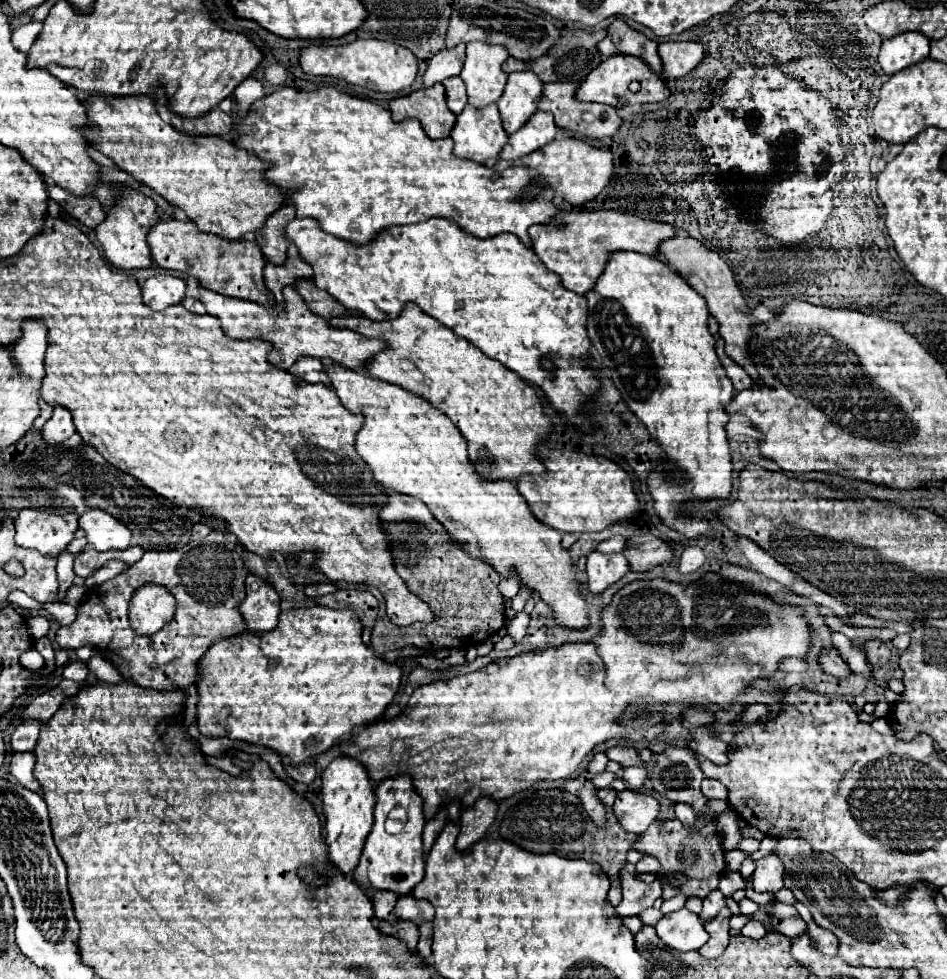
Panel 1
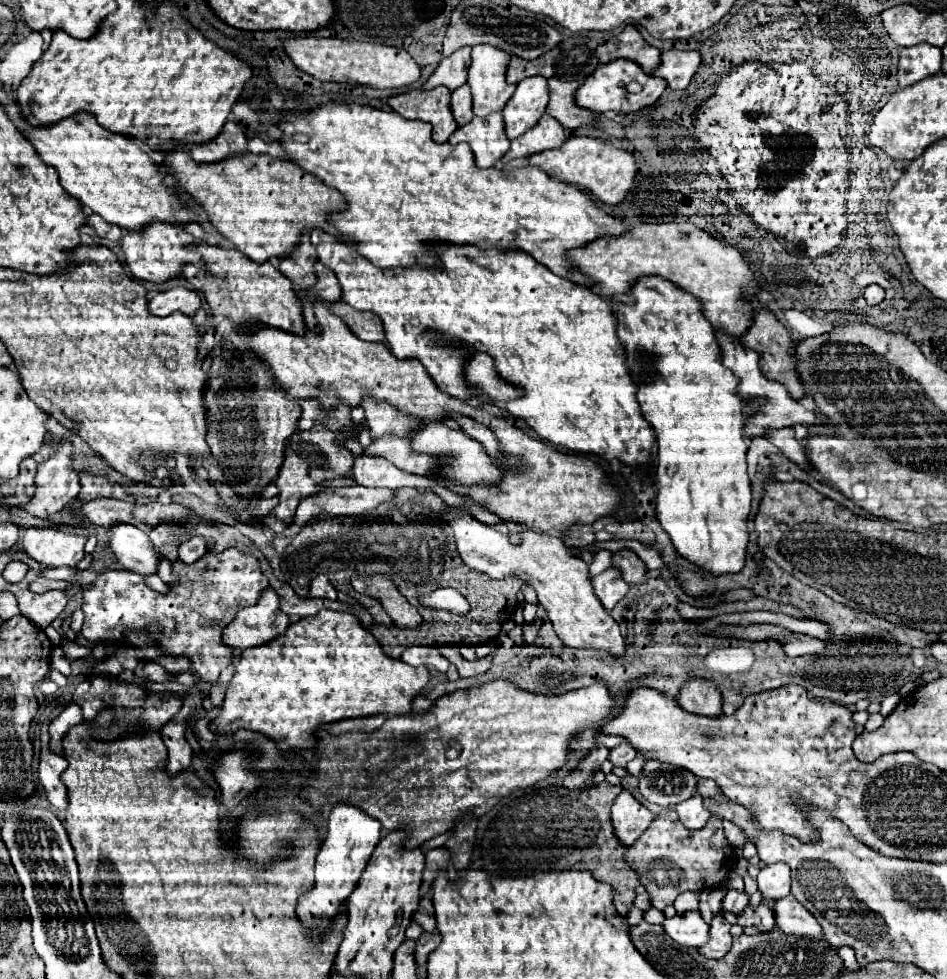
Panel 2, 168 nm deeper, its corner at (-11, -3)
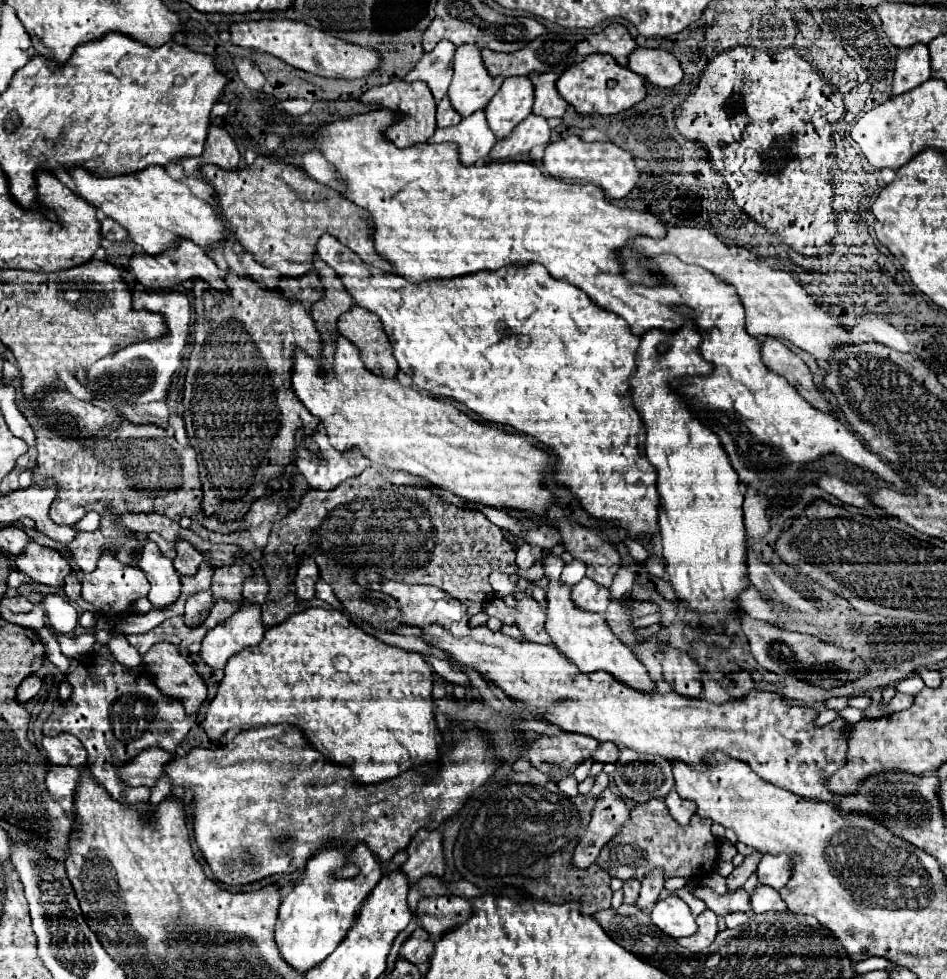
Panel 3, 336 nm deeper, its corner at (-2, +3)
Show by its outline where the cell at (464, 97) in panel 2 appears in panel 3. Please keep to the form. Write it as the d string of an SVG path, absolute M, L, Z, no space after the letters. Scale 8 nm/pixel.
M442 98L438 102L438 112L436 112L436 122L440 128L446 128L446 126L454 126L462 120L462 116L450 106L450 100L448 98Z

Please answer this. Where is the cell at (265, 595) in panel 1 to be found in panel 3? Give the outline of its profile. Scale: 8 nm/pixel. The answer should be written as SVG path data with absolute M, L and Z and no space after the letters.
M246 604L222 624L208 630L202 640L200 658L212 668L224 668L226 662L240 650L254 646L264 636L264 624L260 608L256 604Z

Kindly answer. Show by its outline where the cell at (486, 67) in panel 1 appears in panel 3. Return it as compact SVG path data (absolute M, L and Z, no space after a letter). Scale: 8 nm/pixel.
M474 44L456 48L454 78L448 88L452 108L460 116L470 116L476 110L484 110L492 96L500 90L504 78L492 78L482 64L480 50Z

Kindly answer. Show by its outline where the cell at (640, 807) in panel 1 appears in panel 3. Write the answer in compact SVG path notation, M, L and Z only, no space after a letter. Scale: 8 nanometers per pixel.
M602 790L596 798L596 804L590 814L590 824L586 828L586 834L580 838L572 864L574 868L588 868L596 862L596 856L600 854L602 846L628 822L630 812L622 798L614 796L612 790Z

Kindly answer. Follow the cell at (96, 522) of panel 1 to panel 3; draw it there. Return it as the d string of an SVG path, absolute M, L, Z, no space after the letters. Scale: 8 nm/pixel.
M148 540L144 550L138 552L136 560L138 560L138 568L144 570L148 582L150 582L148 600L150 600L152 608L162 610L162 608L174 604L180 598L182 586L180 586L178 572L172 566L172 560L166 558L152 540Z

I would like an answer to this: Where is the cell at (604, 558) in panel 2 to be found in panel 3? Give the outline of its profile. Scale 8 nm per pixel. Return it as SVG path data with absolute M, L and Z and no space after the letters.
M572 560L562 570L562 582L566 582L568 586L574 586L584 578L584 574L586 574L586 564L578 562L578 560Z

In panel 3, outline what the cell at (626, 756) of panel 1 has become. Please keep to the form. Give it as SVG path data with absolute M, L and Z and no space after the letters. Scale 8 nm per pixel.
M602 742L598 746L598 750L594 750L594 754L590 756L594 762L616 762L618 760L618 746L614 742Z

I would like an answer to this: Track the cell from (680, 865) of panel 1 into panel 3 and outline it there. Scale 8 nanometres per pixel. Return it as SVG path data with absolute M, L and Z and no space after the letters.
M664 800L636 804L630 808L628 824L600 850L596 864L612 878L620 880L642 880L642 876L652 868L662 868L666 878L684 876L698 880L712 874L718 862L718 840L712 836L710 826L712 820L704 820L696 814L688 826L680 826L670 816Z

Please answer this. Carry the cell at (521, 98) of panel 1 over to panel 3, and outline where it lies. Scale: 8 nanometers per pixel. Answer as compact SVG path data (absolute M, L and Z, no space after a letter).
M526 76L506 78L496 96L484 108L486 120L498 140L506 138L530 112L534 104L534 88Z

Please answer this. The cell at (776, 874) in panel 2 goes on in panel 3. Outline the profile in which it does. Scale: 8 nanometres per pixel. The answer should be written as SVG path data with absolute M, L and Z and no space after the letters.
M764 854L756 868L756 876L760 884L780 890L792 878L792 858L788 854Z

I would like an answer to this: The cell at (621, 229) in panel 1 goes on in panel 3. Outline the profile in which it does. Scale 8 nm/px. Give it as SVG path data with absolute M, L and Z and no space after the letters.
M670 226L666 238L654 240L654 238L638 238L632 242L630 248L626 248L626 278L630 282L646 282L656 284L654 276L646 274L642 270L638 258L642 254L674 254L686 264L696 264L706 270L710 270L714 276L730 282L738 296L744 302L746 310L746 330L754 338L782 338L792 342L796 348L808 352L816 362L826 364L832 358L832 352L840 346L854 344L844 328L842 322L838 322L832 314L822 310L808 294L806 290L792 278L790 272L780 268L770 268L764 262L760 262L750 250L738 248L738 246L726 246L722 244L710 230L706 228L690 228L690 226Z

